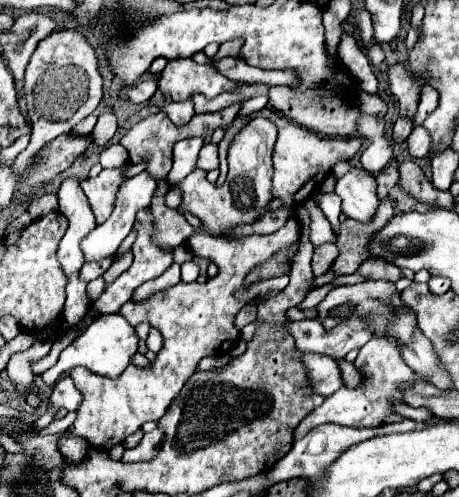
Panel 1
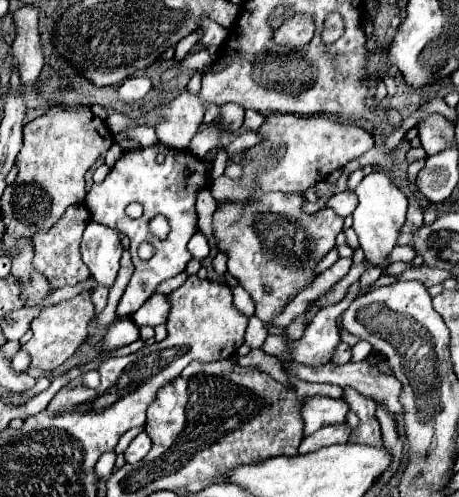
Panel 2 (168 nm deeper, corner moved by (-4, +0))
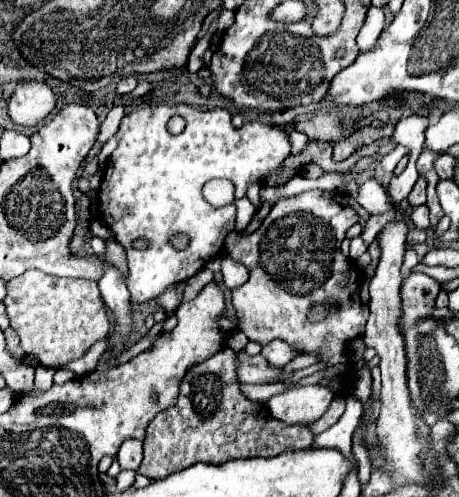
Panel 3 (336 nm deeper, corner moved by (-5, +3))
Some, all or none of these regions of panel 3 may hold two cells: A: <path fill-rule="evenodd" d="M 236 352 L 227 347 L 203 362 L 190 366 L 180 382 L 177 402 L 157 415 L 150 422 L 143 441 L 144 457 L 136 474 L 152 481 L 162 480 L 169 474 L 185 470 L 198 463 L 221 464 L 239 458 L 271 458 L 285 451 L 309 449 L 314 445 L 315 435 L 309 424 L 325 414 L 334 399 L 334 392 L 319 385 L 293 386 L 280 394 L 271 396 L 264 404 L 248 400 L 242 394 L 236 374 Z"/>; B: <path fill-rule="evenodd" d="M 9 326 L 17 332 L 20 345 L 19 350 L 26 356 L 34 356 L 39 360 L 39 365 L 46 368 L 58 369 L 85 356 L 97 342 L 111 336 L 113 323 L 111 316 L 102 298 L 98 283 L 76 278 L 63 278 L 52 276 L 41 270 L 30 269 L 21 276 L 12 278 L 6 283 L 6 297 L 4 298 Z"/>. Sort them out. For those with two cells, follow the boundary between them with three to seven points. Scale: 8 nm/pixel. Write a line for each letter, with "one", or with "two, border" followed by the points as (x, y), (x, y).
A: two, border (264, 403), (268, 411), (275, 418), (289, 424), (306, 423), (308, 425)
B: one

